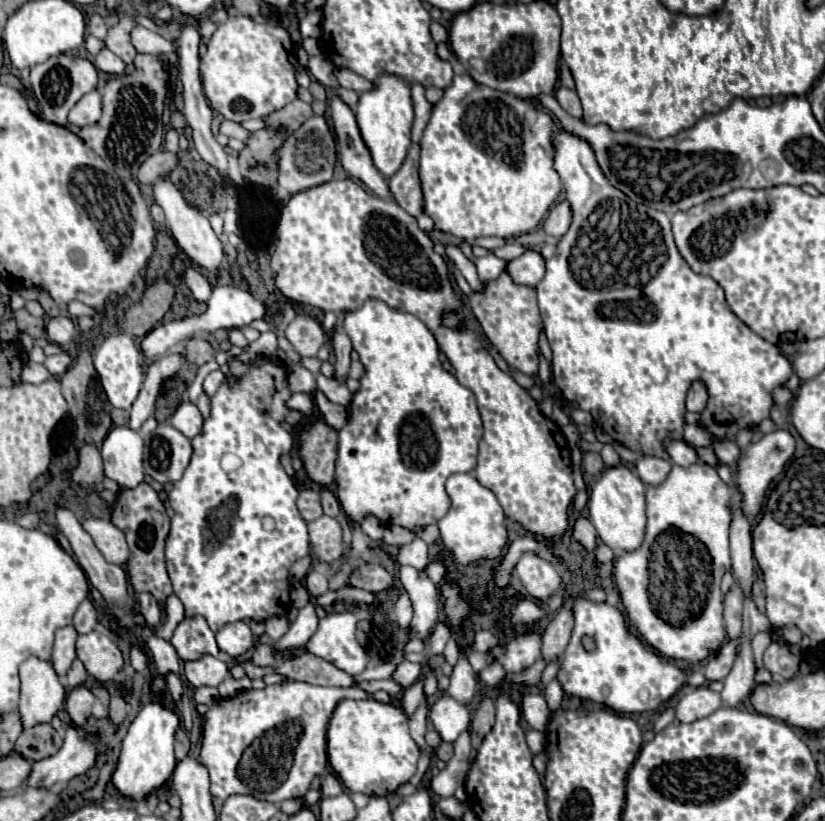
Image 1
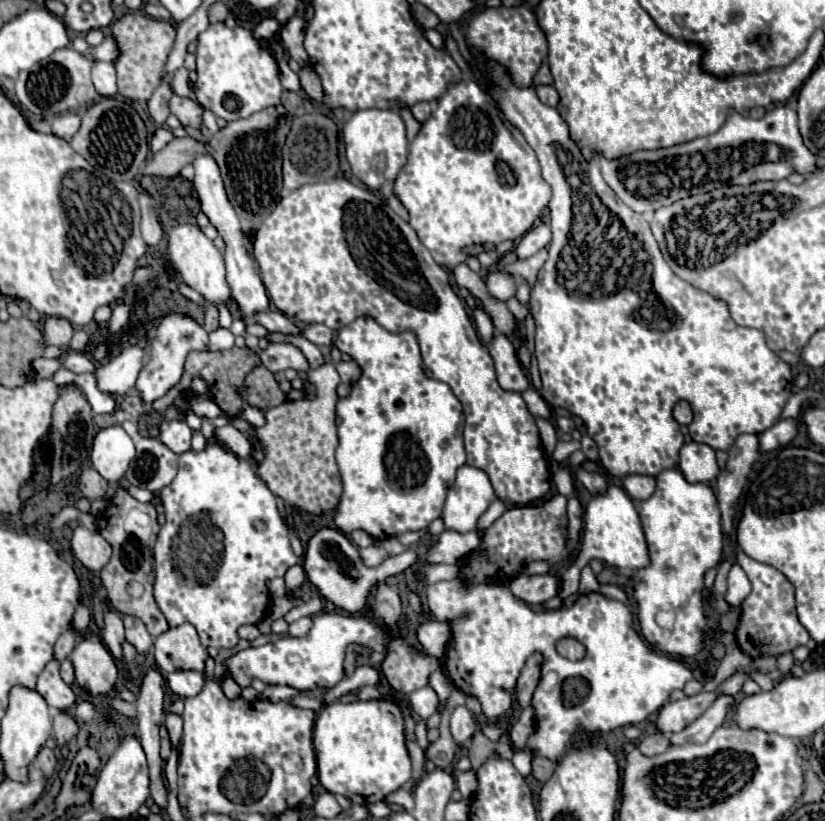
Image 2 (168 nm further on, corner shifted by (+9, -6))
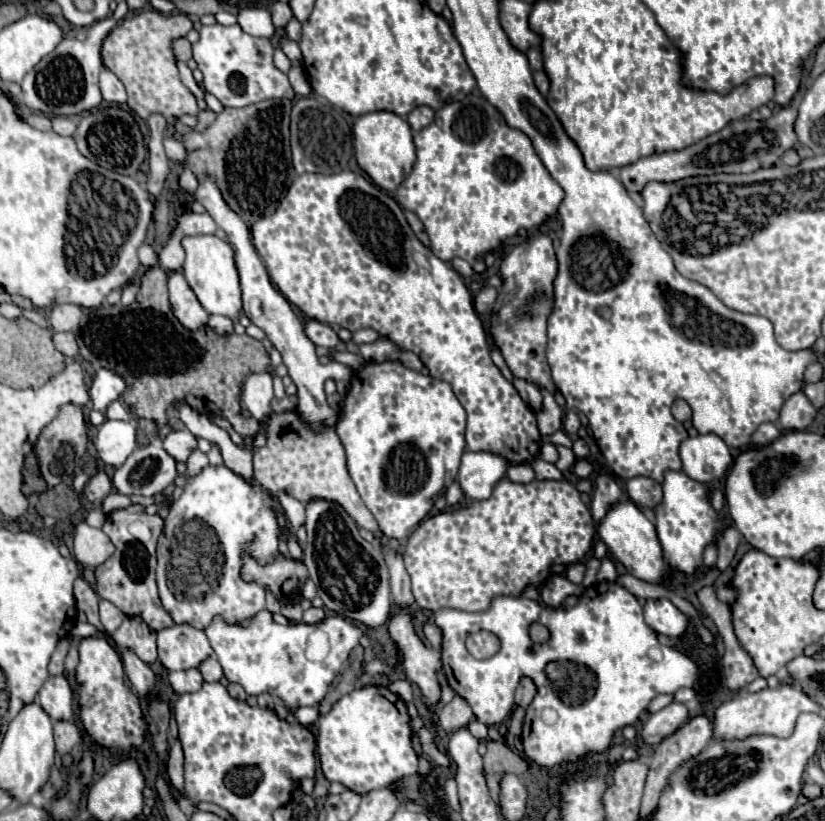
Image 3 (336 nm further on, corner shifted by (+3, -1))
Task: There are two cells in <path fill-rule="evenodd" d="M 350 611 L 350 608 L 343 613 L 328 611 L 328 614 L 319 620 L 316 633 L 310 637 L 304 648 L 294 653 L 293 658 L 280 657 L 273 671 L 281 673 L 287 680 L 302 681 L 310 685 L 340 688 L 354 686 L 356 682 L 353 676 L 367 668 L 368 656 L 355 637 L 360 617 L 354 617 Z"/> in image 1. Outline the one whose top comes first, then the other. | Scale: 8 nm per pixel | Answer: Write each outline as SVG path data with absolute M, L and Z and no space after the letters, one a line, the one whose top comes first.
M350 608L343 613L328 611L302 649L355 676L367 668L368 656L355 637L360 617L354 617L350 611Z
M303 649L294 653L293 658L280 657L273 671L281 673L287 680L302 681L310 685L349 688L356 684L353 676Z

